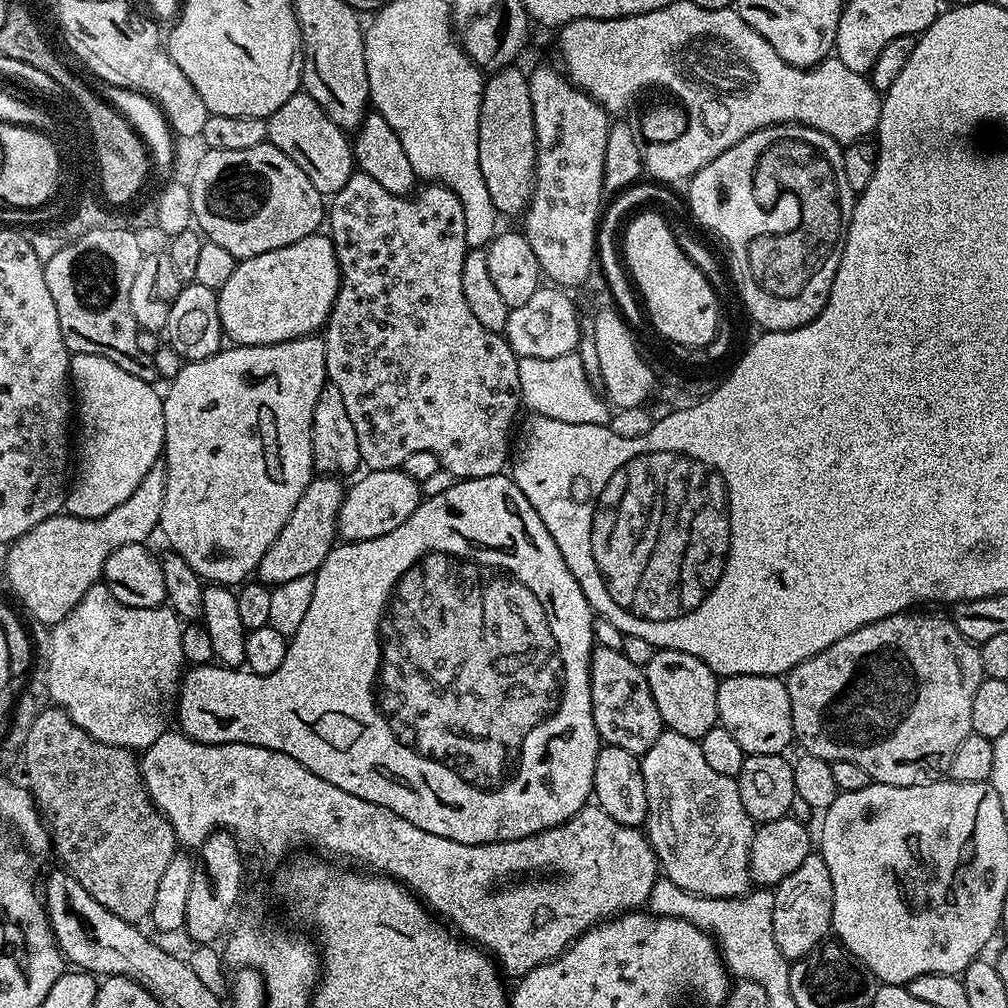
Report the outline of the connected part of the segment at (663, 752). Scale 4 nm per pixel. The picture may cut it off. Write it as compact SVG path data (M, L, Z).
M667 730L660 735L658 742L654 742L654 746L650 746L650 750L644 753L640 760L640 769L642 770L642 778L646 782L646 798L648 799L646 835L648 843L656 851L656 859L666 879L674 882L674 886L682 886L682 890L690 890L699 896L734 898L735 896L745 895L753 883L752 872L748 868L748 859L752 849L754 821L750 818L750 814L746 814L746 806L742 806L742 794L738 794L738 786L735 779L726 774L718 774L706 763L706 757L702 755L702 746L699 740L691 740L686 738L686 734L678 734Z

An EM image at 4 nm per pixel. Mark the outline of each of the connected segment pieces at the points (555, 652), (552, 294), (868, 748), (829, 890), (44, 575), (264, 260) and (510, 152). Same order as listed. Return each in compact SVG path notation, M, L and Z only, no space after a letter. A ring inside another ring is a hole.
M501 474L487 476L486 478L474 478L473 480L456 480L442 494L421 499L420 504L398 526L398 530L390 530L390 534L382 534L378 538L369 540L353 540L351 542L337 543L326 554L326 562L315 572L314 598L310 598L310 606L306 609L306 615L302 617L302 626L288 640L286 658L274 674L257 676L255 672L237 670L227 667L219 662L211 664L197 664L185 671L180 681L180 695L176 698L175 719L180 719L179 731L189 736L191 740L197 740L203 744L253 744L259 748L278 750L282 754L290 754L294 762L302 762L306 770L318 774L318 778L326 778L330 786L338 786L338 790L346 790L346 794L354 794L354 798L362 798L366 802L374 802L374 806L386 806L386 810L394 810L398 818L406 818L406 822L414 822L418 830L427 830L429 834L438 834L438 838L450 838L454 842L463 844L493 844L494 842L510 842L518 838L530 838L534 834L546 831L547 828L556 828L559 824L565 824L578 810L582 810L593 799L594 793L594 764L602 747L602 741L598 730L594 726L594 710L590 698L590 674L592 673L592 649L597 643L593 628L594 613L588 605L586 594L582 594L582 586L570 574L570 566L566 566L564 556L558 550L550 530L538 518L534 506L518 490L518 486L512 481L511 475Z
M541 286L525 304L509 311L502 335L517 358L562 358L577 351L582 320L576 317L576 304L568 296L559 286Z
M909 610L894 614L890 618L882 618L878 622L870 622L866 626L854 630L854 634L846 634L846 638L834 642L834 646L826 646L826 650L806 658L806 662L798 662L798 666L794 666L786 673L790 710L792 711L792 735L798 738L798 744L800 740L801 746L804 747L801 749L807 755L817 756L829 762L834 760L854 762L858 766L862 766L862 770L866 770L869 781L890 786L931 784L947 773L962 738L966 738L973 732L970 710L974 703L974 693L986 677L982 670L979 647L967 640L947 615L931 616L928 612L931 611Z
M810 854L806 862L802 862L802 866L794 870L794 874L775 885L774 891L774 942L778 942L778 950L782 950L784 957L795 962L807 952L813 952L820 947L827 937L824 935L829 935L834 882L830 882L830 870L826 870L824 859L818 854Z
M163 463L150 466L146 478L110 514L87 520L67 514L57 514L38 522L38 526L12 541L8 548L3 575L8 575L12 592L32 611L40 624L51 626L62 622L82 602L86 590L101 583L106 558L114 550L131 544L144 544L147 536L160 527L162 502L166 498L166 470Z
M313 234L290 246L258 254L254 258L239 261L226 281L226 286L218 289L216 301L220 315L220 327L223 335L228 336L233 345L277 344L287 340L297 340L299 336L311 336L319 333L327 325L332 315L332 303L340 289L340 263L328 234Z
M520 66L495 69L484 81L482 110L478 122L478 166L482 166L482 178L486 178L486 190L490 190L490 202L494 202L497 213L501 217L519 217L529 207L532 185L536 178L534 110L530 106L528 76Z

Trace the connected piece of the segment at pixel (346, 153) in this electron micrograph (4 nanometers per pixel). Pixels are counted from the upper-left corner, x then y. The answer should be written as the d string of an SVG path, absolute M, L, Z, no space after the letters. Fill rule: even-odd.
M297 90L290 98L286 98L286 102L282 102L282 106L278 106L278 110L274 110L271 116L267 117L267 121L267 143L282 150L282 154L286 154L286 158L290 158L290 162L294 162L294 166L298 166L298 170L302 170L302 174L310 178L314 190L318 190L321 196L331 198L338 190L342 190L342 186L346 186L346 182L350 182L354 171L354 157L349 137L348 140L344 137L347 136L345 129L330 122L326 110L322 110L322 106L318 106L318 102L314 102L314 98L310 98L307 92Z

